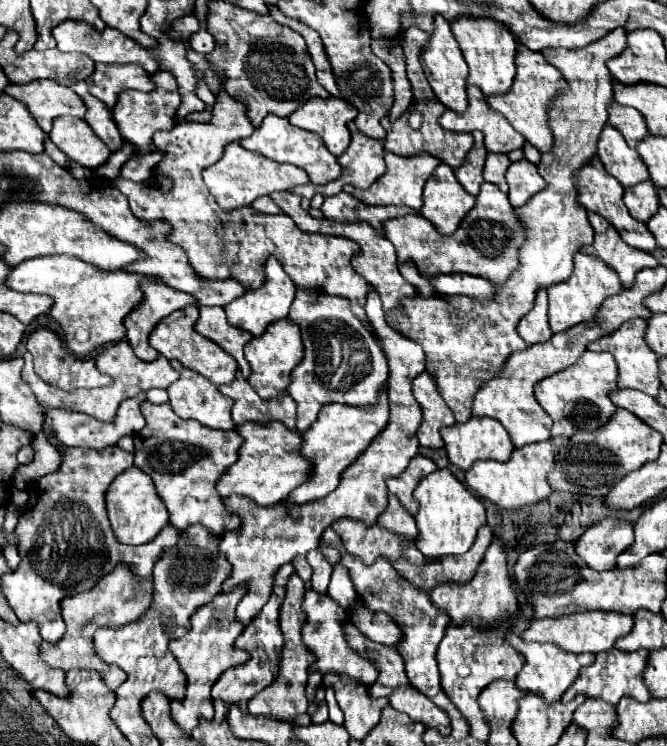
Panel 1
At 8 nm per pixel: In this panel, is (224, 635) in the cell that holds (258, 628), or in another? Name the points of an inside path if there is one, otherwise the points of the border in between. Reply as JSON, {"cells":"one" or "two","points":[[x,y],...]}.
{"cells":"two","points":[[221,675],[230,668],[245,664],[247,659],[250,659],[250,655],[246,651],[233,647],[236,638],[243,632],[245,627]]}

